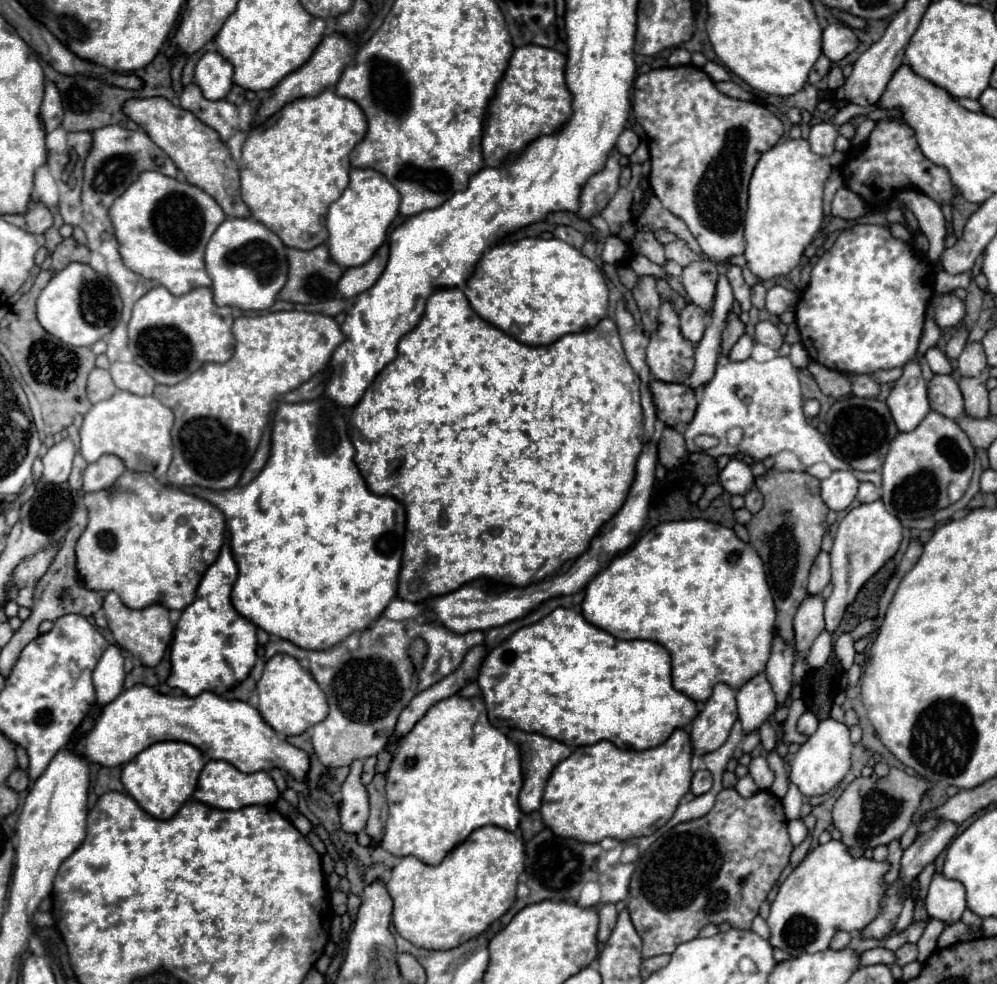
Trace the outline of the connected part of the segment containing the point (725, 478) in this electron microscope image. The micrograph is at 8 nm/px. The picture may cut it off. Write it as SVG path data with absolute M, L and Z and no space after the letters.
M731 458L731 462L719 474L719 484L729 494L745 494L753 486L753 482L755 478L751 474L751 466L737 458Z

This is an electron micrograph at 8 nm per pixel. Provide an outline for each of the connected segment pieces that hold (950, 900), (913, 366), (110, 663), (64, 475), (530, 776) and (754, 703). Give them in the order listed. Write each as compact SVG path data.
M935 872L925 898L925 908L929 918L943 920L945 924L955 924L961 920L961 914L967 908L965 886L943 876L941 872Z
M917 358L903 366L903 376L887 396L887 406L901 432L913 430L931 410L927 402L927 382L921 376Z
M117 644L107 646L103 656L99 658L95 670L93 670L93 684L95 684L95 704L93 706L105 706L113 702L123 692L123 652Z
M69 438L61 440L59 444L53 444L47 454L43 456L43 482L45 484L61 484L67 482L71 468L73 468L73 458L77 450Z
M509 730L507 734L521 752L523 768L523 790L519 794L519 806L523 812L539 810L543 788L551 770L565 758L571 756L571 748L563 742L541 734L527 734L523 730Z
M757 674L737 690L737 708L745 734L759 730L761 724L769 720L769 716L777 710L777 702L765 674Z

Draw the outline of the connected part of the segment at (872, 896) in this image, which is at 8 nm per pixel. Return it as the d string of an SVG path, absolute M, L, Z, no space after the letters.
M829 840L827 844L817 846L779 886L777 898L771 904L771 914L767 918L771 946L797 958L805 952L813 954L827 950L831 938L839 930L863 930L865 924L881 914L881 900L887 892L883 878L889 868L889 862L851 856L849 848L845 848L845 844L839 840Z

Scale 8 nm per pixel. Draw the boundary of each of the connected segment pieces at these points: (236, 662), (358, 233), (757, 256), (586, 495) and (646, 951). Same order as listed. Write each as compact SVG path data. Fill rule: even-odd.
M229 542L223 544L219 558L205 572L197 598L191 606L181 612L179 622L175 624L175 634L171 642L171 670L167 686L179 690L185 696L193 698L201 692L223 694L237 684L241 684L257 656L257 626L241 618L231 604L231 590L237 580L237 564L233 560Z
M371 168L351 170L347 190L341 194L337 202L329 206L327 212L327 230L329 230L327 246L333 260L337 260L341 268L353 268L369 262L377 252L377 248L385 242L389 226L393 218L397 218L399 214L399 204L401 196L393 188L393 184L385 180L385 176L381 176Z
M803 138L781 140L759 158L749 184L749 208L745 216L747 268L759 280L773 280L779 276L787 276L801 262L805 248L811 244L811 240L815 238L815 234L821 230L823 224L823 188L831 170L833 166L827 164L825 158L811 152L809 142Z
M459 288L437 290L429 296L421 322L401 338L397 358L377 374L371 388L367 388L361 402L353 408L349 428L351 442L357 450L355 464L363 474L369 490L373 494L391 496L405 506L407 532L397 596L409 602L425 602L437 596L445 596L477 578L487 578L509 586L527 586L529 582L539 582L553 576L567 560L579 558L589 548L589 542L601 530L601 526L619 512L635 478L635 462L643 450L639 376L633 372L625 358L613 320L603 318L589 332L567 334L549 346L531 348L485 324L473 312L469 300Z
M725 788L719 792L717 796L717 802L715 806L711 808L711 812L699 820L691 820L691 822L683 822L679 826L675 826L673 830L665 832L663 836L659 836L651 848L641 854L639 862L637 862L637 868L635 868L635 874L633 874L633 880L629 884L629 902L627 902L627 910L629 910L629 916L631 916L631 922L637 930L637 934L641 936L643 940L643 958L653 958L653 956L659 956L659 954L673 954L675 948L683 942L689 942L693 938L697 938L699 930L705 928L707 924L723 924L723 922L729 922L733 928L737 930L751 930L751 922L753 918L759 914L759 906L765 902L767 894L771 892L771 888L775 886L777 878L781 876L783 868L789 864L789 856L793 852L793 844L789 840L789 834L787 834L787 818L785 818L785 812L783 812L783 806L781 806L781 800L775 798L771 792L767 790L761 790L757 792L755 796L751 798L741 798L735 788Z

